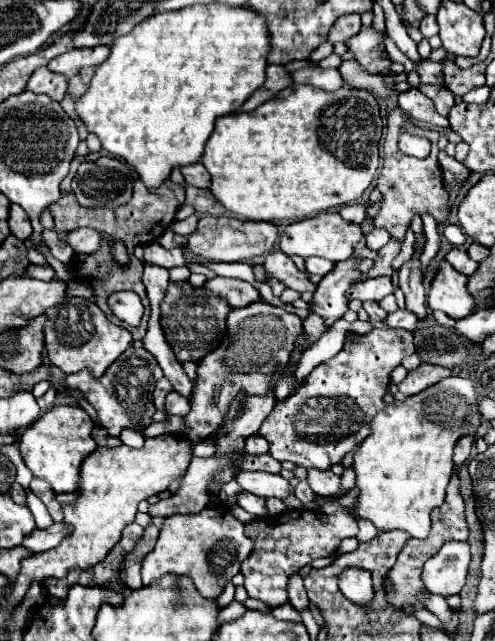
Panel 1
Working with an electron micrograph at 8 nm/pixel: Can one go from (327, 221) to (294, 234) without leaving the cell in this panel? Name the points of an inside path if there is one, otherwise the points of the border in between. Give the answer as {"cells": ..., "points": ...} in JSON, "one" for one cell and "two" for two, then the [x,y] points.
{"cells":"one","points":[[310,224]]}

